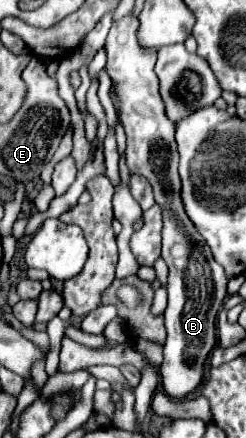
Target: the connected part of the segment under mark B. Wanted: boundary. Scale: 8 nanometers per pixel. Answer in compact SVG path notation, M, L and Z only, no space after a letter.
M132 16L114 22L106 40L106 72L112 80L110 94L118 98L118 120L126 130L126 164L132 174L144 176L152 190L154 200L162 208L162 258L168 264L168 308L166 318L166 342L164 362L160 364L160 376L164 390L172 398L186 398L194 392L204 376L204 366L210 350L216 344L216 316L228 296L228 276L214 260L210 246L188 218L182 204L182 182L178 174L178 148L176 148L176 124L166 116L164 102L158 88L158 76L154 72L156 54L142 50L136 40L138 20Z

